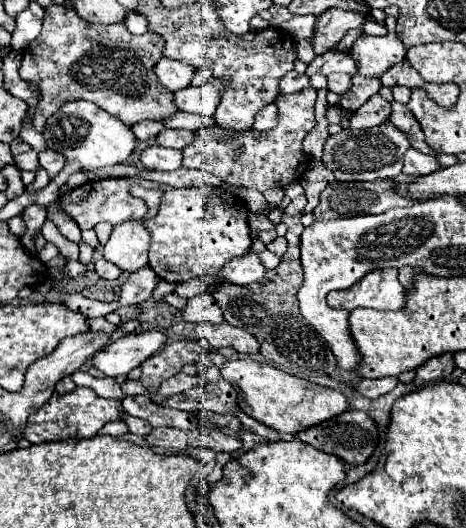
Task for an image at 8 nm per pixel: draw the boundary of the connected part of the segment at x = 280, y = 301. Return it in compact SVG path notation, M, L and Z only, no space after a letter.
M283 211L283 223L287 225L285 237L289 241L289 249L281 257L281 263L275 269L265 273L265 277L261 279L263 287L259 293L251 293L247 287L233 285L233 283L211 285L209 293L219 303L227 323L249 329L249 333L257 337L259 353L265 357L267 363L271 363L273 367L289 375L333 387L337 383L335 379L331 381L317 381L317 379L327 379L335 373L337 369L335 355L329 349L329 345L323 341L323 337L311 325L307 325L307 321L301 317L299 303L297 303L297 289L301 287L301 277L303 277L301 261L299 261L299 237L303 231L303 223L299 219L301 215L303 213L299 213L297 217L289 217Z

